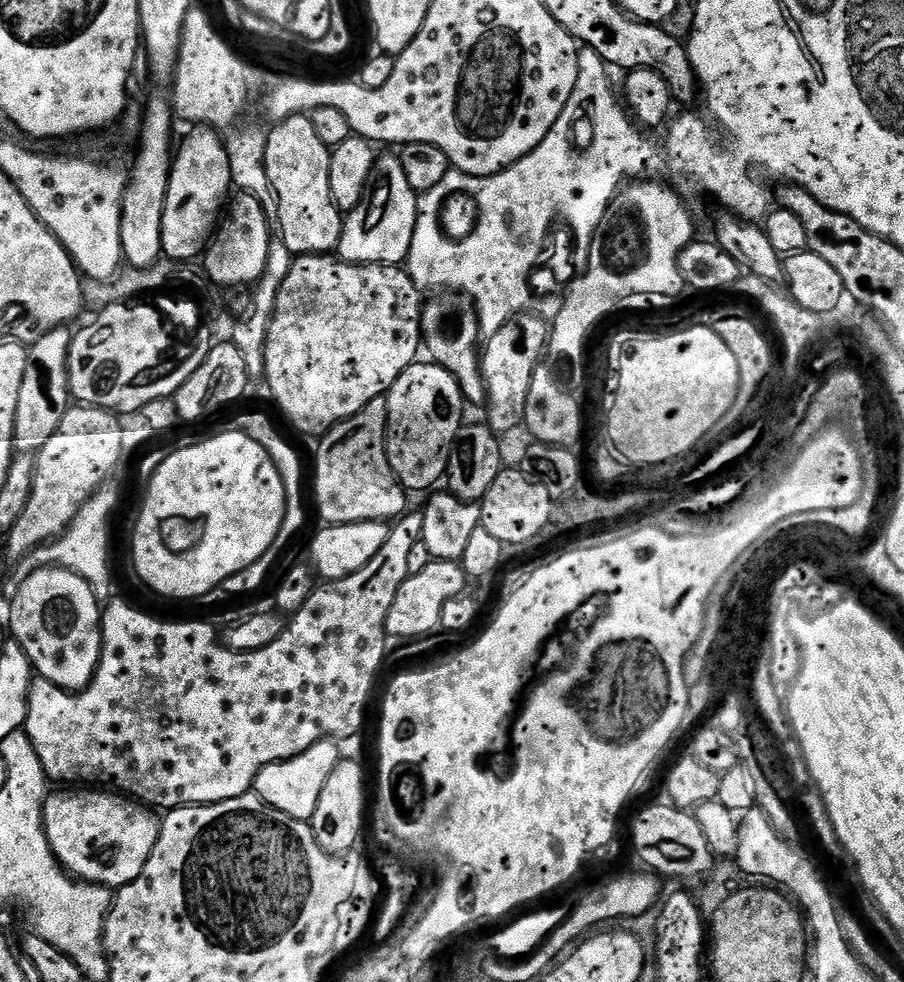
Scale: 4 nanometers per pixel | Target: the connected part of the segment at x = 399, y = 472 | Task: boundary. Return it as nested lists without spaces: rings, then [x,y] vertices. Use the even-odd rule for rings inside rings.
[[[417,362],[412,364],[409,368],[404,371],[399,378],[394,382],[394,386],[386,393],[386,399],[388,402],[388,461],[390,466],[394,470],[397,480],[399,480],[401,486],[405,488],[409,493],[415,494],[415,492],[427,493],[429,490],[435,489],[436,483],[443,481],[445,479],[446,473],[448,471],[448,455],[452,449],[452,443],[454,438],[458,434],[461,424],[465,423],[466,416],[464,416],[464,408],[466,409],[466,401],[462,390],[460,389],[460,383],[454,378],[454,374],[450,374],[443,366],[440,364],[434,364],[431,362]]]

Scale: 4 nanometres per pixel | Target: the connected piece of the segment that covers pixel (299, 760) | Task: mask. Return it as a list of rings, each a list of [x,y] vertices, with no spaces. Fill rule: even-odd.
[[[333,739],[320,740],[294,758],[266,766],[256,779],[255,795],[261,796],[267,804],[274,806],[274,810],[290,814],[292,820],[311,821],[314,810],[318,810],[318,798],[322,798],[322,786],[326,786],[326,778],[334,774],[341,762],[340,748],[341,745]]]

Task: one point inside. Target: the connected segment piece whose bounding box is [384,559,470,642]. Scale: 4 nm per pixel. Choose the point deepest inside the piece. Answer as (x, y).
(416, 611)

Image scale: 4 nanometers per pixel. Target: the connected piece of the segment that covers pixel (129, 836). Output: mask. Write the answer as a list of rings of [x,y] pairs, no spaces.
[[[56,790],[44,802],[44,829],[60,867],[75,879],[119,890],[142,874],[160,837],[161,821],[153,809],[112,790]]]

